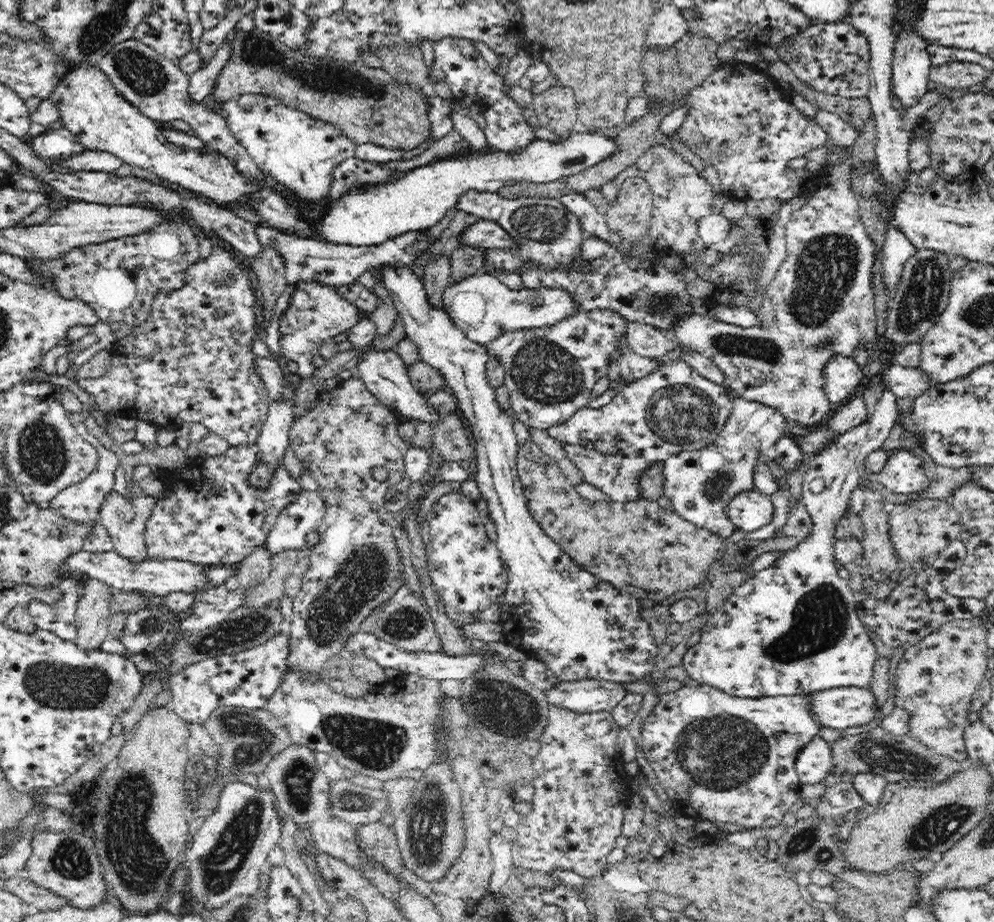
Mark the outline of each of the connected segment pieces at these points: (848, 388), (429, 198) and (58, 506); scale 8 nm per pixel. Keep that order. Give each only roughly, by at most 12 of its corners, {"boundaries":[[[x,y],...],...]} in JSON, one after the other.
{"boundaries":[[[854,359],[827,364],[824,390],[832,404],[852,400],[866,371]],[[572,130],[518,155],[448,158],[333,201],[329,243],[378,246],[428,230],[468,190],[559,180],[614,140]],[[82,422],[74,429],[100,454],[100,465],[47,505],[66,522],[100,521],[114,486],[115,452]]]}

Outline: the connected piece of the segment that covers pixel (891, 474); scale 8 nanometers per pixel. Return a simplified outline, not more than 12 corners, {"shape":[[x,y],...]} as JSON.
{"shape":[[893,452],[866,478],[894,494],[918,493],[929,482],[923,463]]}

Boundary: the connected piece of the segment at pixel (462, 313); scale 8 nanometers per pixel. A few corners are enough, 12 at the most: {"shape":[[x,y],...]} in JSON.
{"shape":[[451,278],[440,306],[472,342],[553,326],[584,306],[568,288]]}

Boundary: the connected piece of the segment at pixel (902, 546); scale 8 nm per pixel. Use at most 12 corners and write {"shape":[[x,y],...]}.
{"shape":[[948,500],[889,508],[898,556],[914,566],[960,537]]}

